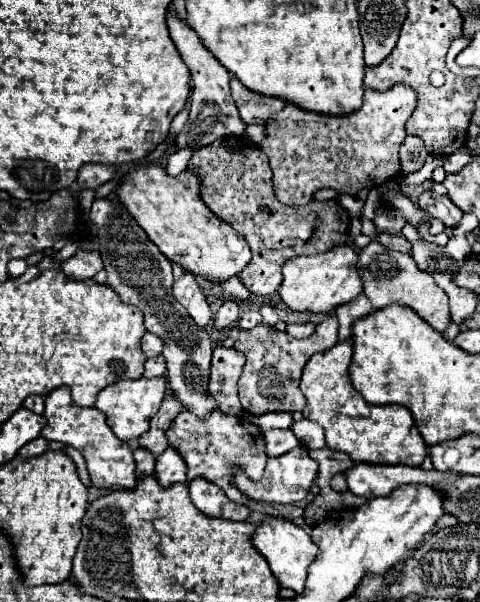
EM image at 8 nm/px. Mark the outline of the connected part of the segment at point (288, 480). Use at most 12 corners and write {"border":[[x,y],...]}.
{"border":[[305,446],[269,458],[263,480],[236,468],[250,499],[293,504],[309,494],[319,466]]}

